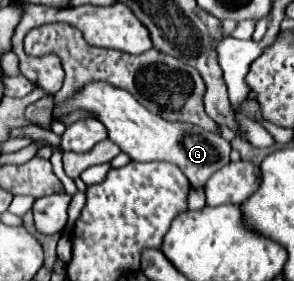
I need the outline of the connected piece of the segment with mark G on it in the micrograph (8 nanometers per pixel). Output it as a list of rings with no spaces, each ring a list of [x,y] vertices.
[[[90,83],[90,85],[86,85],[82,93],[78,93],[76,97],[70,97],[66,103],[60,105],[60,109],[56,111],[56,117],[64,115],[64,113],[68,113],[72,109],[92,111],[106,125],[110,141],[114,141],[132,161],[168,161],[168,163],[174,163],[188,177],[188,181],[190,181],[192,187],[202,187],[210,179],[212,173],[216,173],[226,163],[230,163],[230,143],[226,139],[222,139],[220,135],[208,133],[208,131],[204,131],[204,129],[200,129],[198,125],[192,125],[192,123],[164,121],[164,119],[156,117],[154,113],[150,113],[144,105],[140,105],[128,91],[112,87],[108,83]]]

